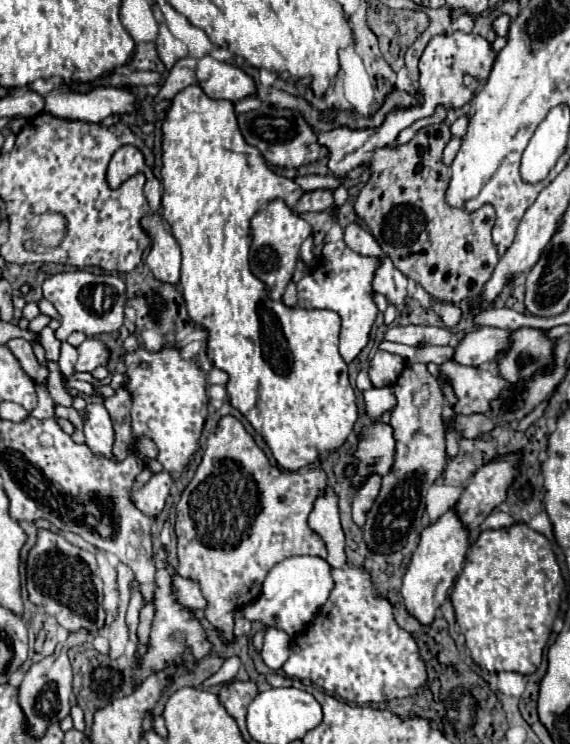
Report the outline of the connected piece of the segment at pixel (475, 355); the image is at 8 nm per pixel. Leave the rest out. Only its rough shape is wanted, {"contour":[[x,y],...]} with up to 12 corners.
{"contour":[[481,326],[455,346],[457,364],[493,362],[511,330]]}

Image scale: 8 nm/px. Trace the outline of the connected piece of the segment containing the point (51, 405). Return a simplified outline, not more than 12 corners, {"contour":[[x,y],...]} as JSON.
{"contour":[[36,384],[38,405],[31,415],[55,417],[55,403],[43,384]]}

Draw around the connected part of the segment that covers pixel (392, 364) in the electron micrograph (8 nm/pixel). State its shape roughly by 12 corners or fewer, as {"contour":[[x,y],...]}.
{"contour":[[377,350],[369,360],[373,388],[395,384],[405,360]]}

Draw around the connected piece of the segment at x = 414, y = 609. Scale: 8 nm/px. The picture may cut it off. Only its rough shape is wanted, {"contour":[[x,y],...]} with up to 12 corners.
{"contour":[[455,508],[421,532],[403,576],[423,626],[463,570],[467,528]]}

